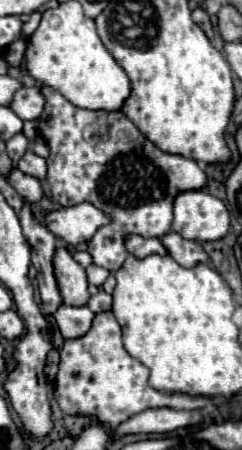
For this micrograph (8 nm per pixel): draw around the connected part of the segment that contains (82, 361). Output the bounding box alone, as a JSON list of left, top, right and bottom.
[53,311,211,427]

